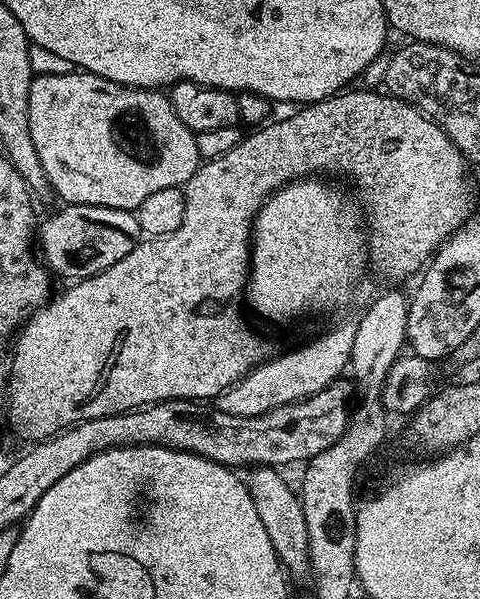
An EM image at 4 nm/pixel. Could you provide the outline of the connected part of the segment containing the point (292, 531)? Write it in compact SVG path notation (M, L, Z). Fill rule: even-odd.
M255 466L246 477L247 487L252 493L253 503L276 549L283 570L291 577L308 577L311 574L308 527L301 496L282 477L283 472L273 467Z

